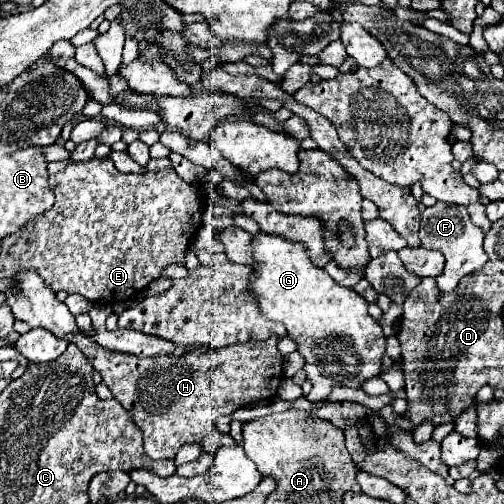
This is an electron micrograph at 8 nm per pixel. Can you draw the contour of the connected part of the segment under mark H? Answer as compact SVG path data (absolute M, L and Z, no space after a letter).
M84 333L68 335L66 337L70 343L78 345L78 349L86 355L86 359L92 363L92 367L102 375L102 383L112 391L114 399L122 403L126 411L130 411L134 423L144 435L144 453L150 459L168 459L174 457L176 451L184 443L194 443L202 441L208 433L214 431L216 419L220 415L230 415L236 409L272 399L278 391L280 385L280 373L282 373L282 361L284 357L278 353L276 343L278 339L266 339L266 341L250 341L250 343L240 343L240 345L230 345L230 347L214 347L212 351L206 353L190 353L184 357L132 357L128 353L116 353L108 351L96 341Z

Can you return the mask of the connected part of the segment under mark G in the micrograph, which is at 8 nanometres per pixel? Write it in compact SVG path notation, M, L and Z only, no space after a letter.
M270 233L252 235L252 295L260 311L270 321L282 321L288 337L296 341L298 353L306 359L304 371L312 381L310 401L324 399L332 387L356 387L364 379L380 373L384 355L384 333L368 313L368 301L352 287L338 285L322 267L312 265L304 245L274 237Z

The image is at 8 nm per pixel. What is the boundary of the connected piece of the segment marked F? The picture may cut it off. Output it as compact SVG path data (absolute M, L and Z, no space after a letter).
M436 203L432 207L428 207L422 213L422 227L420 227L420 241L424 247L430 249L438 249L444 253L446 257L446 267L444 273L440 277L436 277L438 289L442 293L452 293L458 285L458 281L468 275L478 271L486 261L488 255L484 253L482 241L484 241L484 233L480 231L480 227L476 227L470 221L468 209L464 209L462 205L444 205L444 203Z

